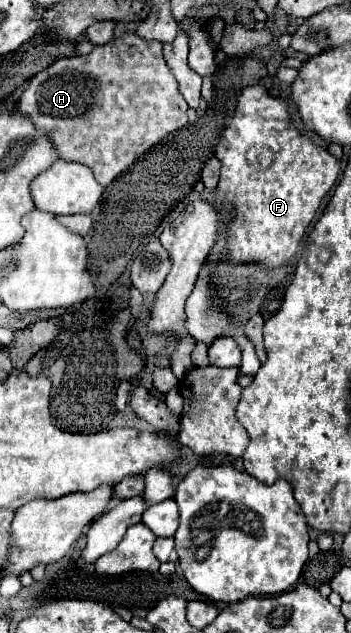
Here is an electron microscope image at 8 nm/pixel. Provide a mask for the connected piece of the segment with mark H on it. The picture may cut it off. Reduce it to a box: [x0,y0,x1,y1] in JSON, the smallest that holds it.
[17,33,187,187]

